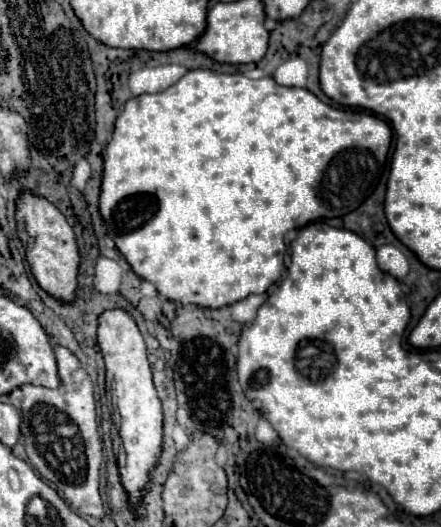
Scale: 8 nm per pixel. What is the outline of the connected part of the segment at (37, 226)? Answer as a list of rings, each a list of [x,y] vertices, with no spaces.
[[[23,193],[17,203],[17,235],[25,247],[27,263],[39,287],[61,303],[75,301],[77,291],[77,269],[79,269],[79,249],[73,229],[65,221],[63,213],[43,197],[33,197]]]

